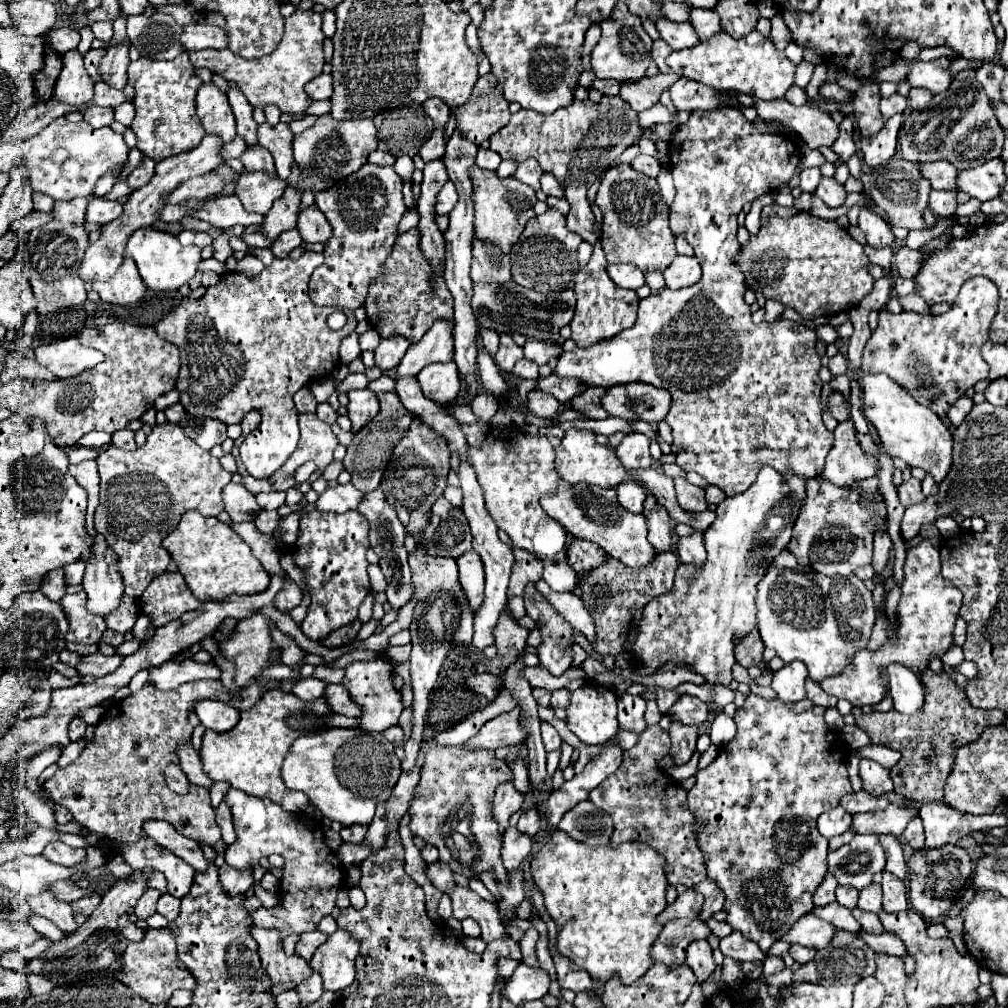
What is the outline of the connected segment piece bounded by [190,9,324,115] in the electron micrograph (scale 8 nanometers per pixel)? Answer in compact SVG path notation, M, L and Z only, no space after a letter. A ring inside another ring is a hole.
M296 9L294 15L286 19L286 35L282 37L282 43L270 55L248 61L234 55L230 49L222 49L222 51L202 49L202 51L192 51L190 61L194 67L206 67L212 73L224 77L228 83L234 83L252 107L276 105L282 113L296 115L310 107L310 99L306 99L304 85L322 73L322 65L324 65L322 41L324 41L322 15L314 11Z

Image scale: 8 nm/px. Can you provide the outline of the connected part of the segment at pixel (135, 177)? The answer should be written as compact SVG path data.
M142 157L142 163L138 163L136 169L128 175L130 187L138 189L138 187L146 185L146 183L152 179L152 175L154 175L154 165L156 165L156 163L154 163L150 157Z

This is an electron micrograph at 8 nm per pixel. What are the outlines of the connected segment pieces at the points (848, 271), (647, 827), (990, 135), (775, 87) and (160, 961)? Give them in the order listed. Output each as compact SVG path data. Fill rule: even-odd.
M796 213L792 217L764 217L758 235L750 235L748 243L742 245L742 251L734 259L738 269L744 273L746 289L762 293L766 299L776 299L782 305L796 309L804 319L816 319L820 315L830 317L840 311L856 307L864 295L872 289L872 275L868 273L868 257L862 251L862 245L854 241L846 229L842 229L836 221L820 219L810 213Z
M660 725L648 727L638 743L624 751L624 761L608 777L608 785L598 785L590 793L590 801L606 811L614 821L614 833L612 833L612 847L618 847L628 841L640 841L650 843L654 851L658 851L668 865L664 865L664 873L668 883L676 885L682 883L686 887L696 887L698 877L706 879L706 863L702 851L698 851L696 835L698 825L690 823L692 815L686 805L686 791L678 785L672 785L670 779L658 769L658 761L668 755L670 749L670 737Z
M954 79L950 91L932 97L932 101L922 111L912 111L904 115L898 137L904 159L918 163L946 159L958 171L962 171L1000 157L1004 129L998 125L984 89L974 85L972 81Z
M720 31L708 41L702 41L686 51L672 51L666 59L666 65L680 77L706 83L720 91L740 91L764 101L784 97L794 83L796 71L796 65L788 61L784 53L778 53L774 43L762 37L758 31L752 31L742 39L732 39L726 35L726 31Z
M148 929L144 939L138 943L128 943L126 951L122 953L120 969L114 973L118 981L122 981L126 987L130 987L134 993L142 995L148 1003L164 1003L170 999L172 991L176 989L196 989L196 979L190 971L180 969L176 965L178 953L176 953L176 941L170 929Z

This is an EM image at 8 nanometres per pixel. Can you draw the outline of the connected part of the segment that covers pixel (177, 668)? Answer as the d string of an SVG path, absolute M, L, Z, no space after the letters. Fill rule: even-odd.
M168 659L166 663L158 667L150 667L148 671L150 671L148 683L154 685L158 691L176 689L182 683L190 683L196 679L220 679L220 669L214 663L200 665L192 659L184 659L184 661Z

